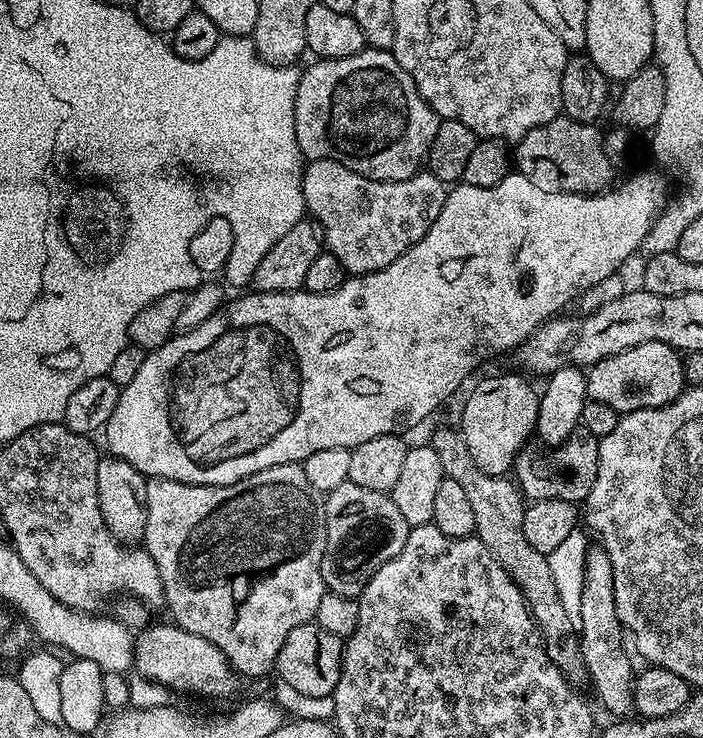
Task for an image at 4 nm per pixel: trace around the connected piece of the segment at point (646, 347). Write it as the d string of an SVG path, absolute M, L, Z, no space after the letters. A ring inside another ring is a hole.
M657 340L602 358L587 369L586 375L589 400L606 402L606 406L621 414L666 406L678 399L686 387L681 353Z

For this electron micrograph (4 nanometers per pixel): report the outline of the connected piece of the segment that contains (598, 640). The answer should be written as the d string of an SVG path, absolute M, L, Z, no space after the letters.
M599 546L589 547L586 554L578 639L580 653L588 671L588 680L601 702L604 703L605 710L613 712L612 716L616 718L627 717L633 711L634 671L632 672L632 660L624 649L626 633L620 627L618 610L614 606L614 576L610 570L610 558L606 550Z

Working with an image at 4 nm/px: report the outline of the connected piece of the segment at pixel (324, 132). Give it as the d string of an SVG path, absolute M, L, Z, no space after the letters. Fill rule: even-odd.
M365 47L348 57L317 59L301 71L294 98L294 130L301 157L308 160L342 162L350 170L375 180L405 180L425 167L430 142L441 119L418 94L414 78L398 66L391 51Z

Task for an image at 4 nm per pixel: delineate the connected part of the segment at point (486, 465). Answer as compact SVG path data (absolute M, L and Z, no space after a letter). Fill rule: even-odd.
M512 372L478 381L464 404L464 413L458 423L458 431L464 435L466 446L470 446L470 458L474 458L474 462L478 462L478 466L491 476L511 473L520 447L528 439L533 439L539 405L537 389L532 389L522 377Z

